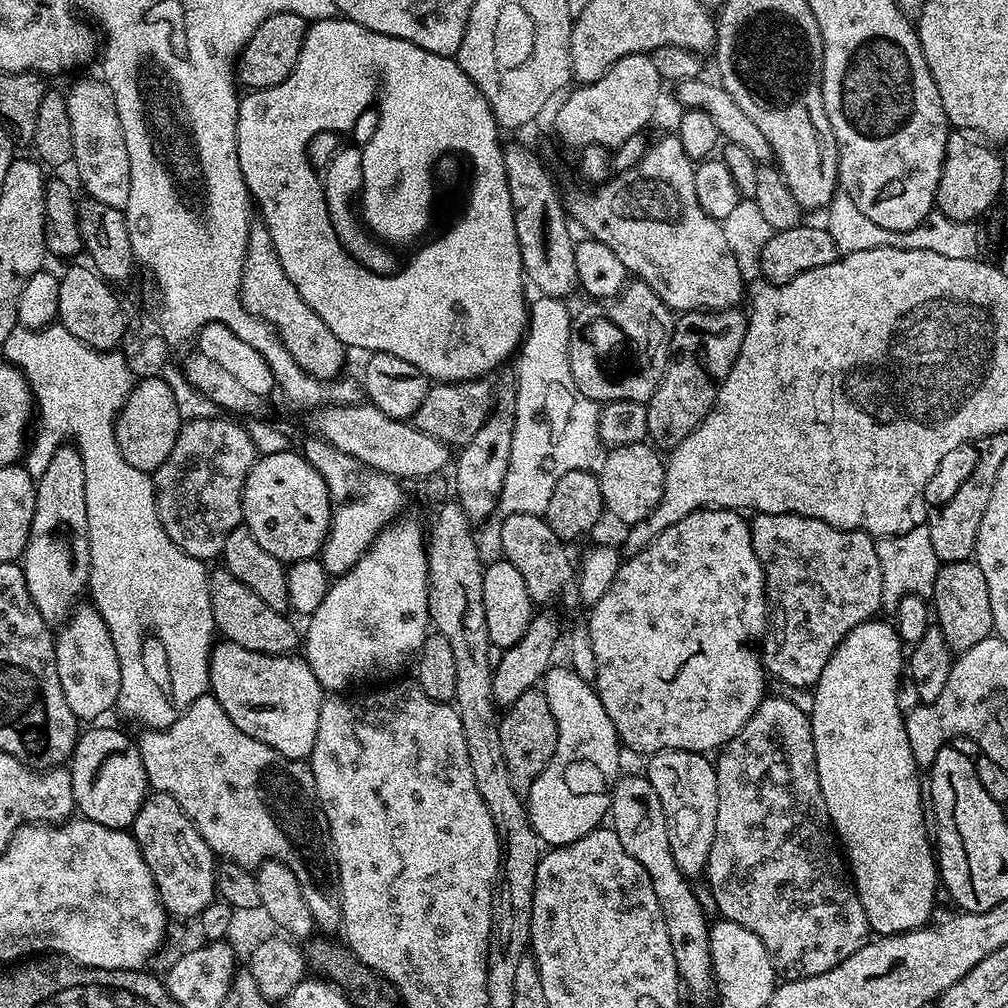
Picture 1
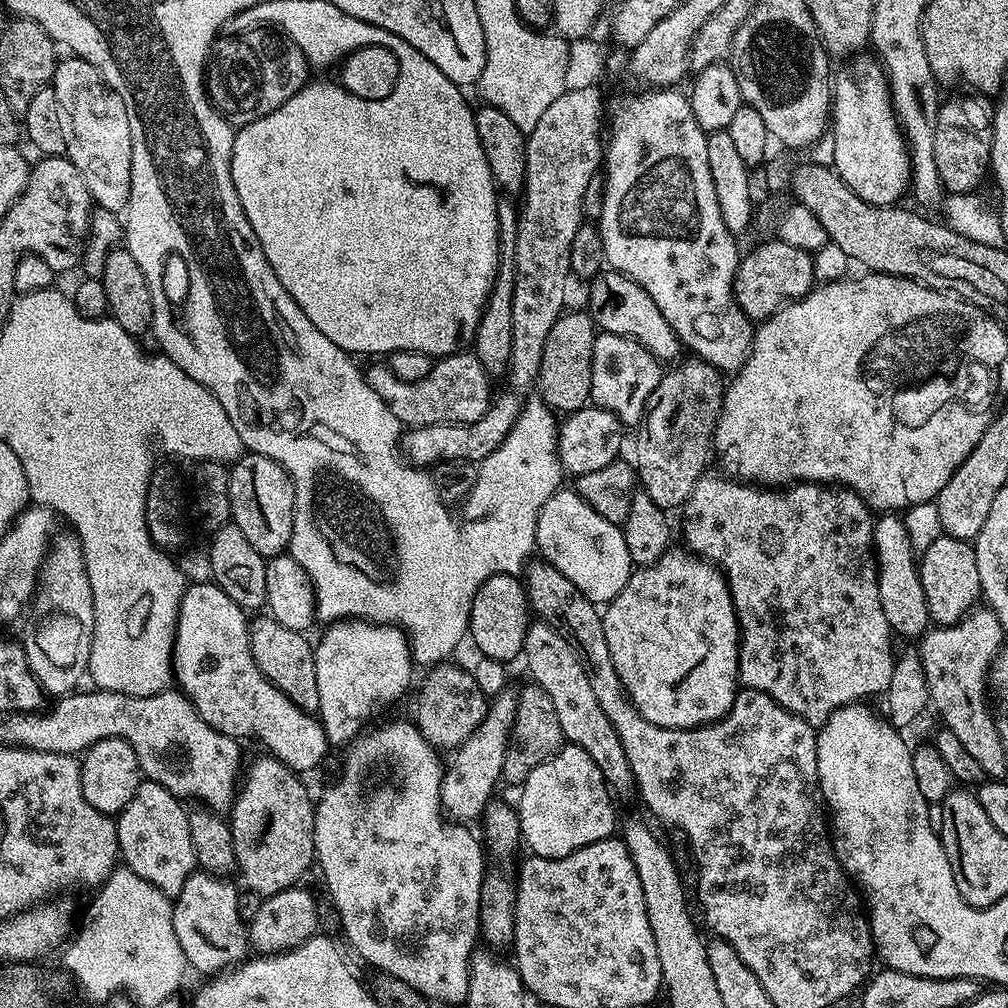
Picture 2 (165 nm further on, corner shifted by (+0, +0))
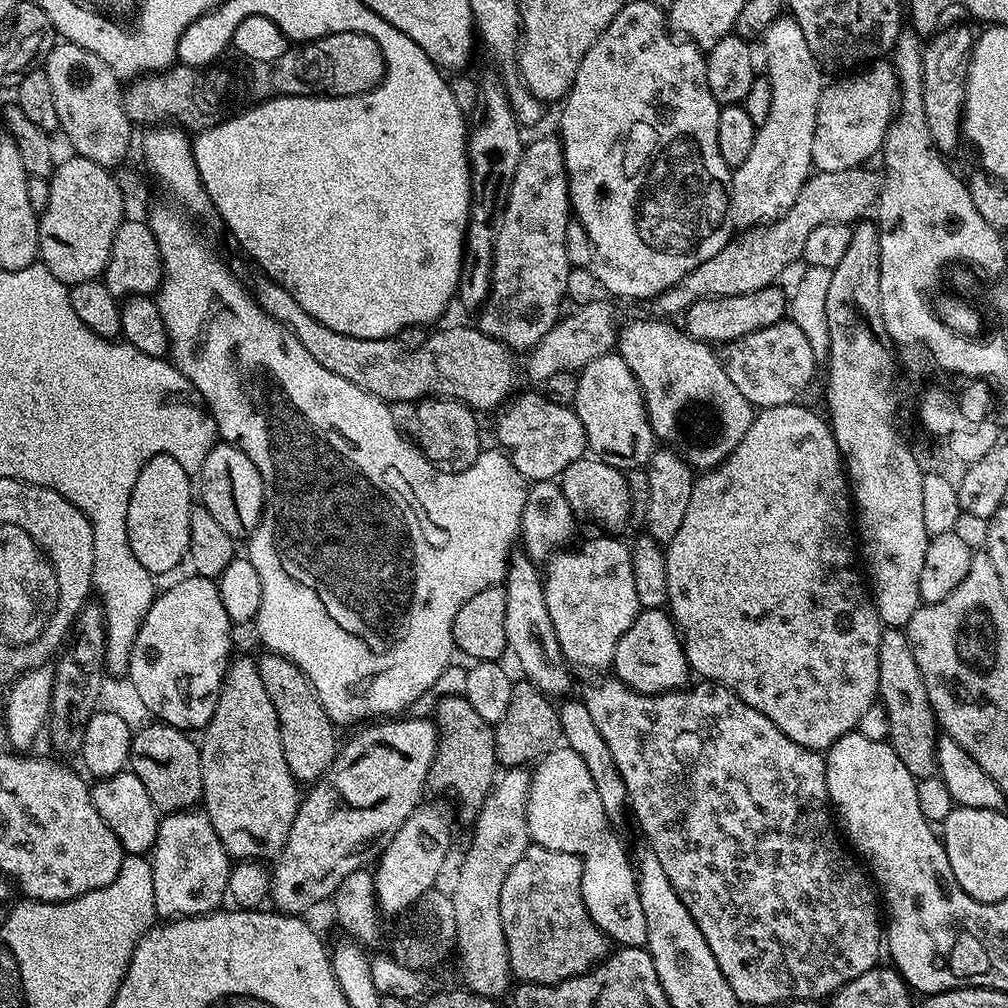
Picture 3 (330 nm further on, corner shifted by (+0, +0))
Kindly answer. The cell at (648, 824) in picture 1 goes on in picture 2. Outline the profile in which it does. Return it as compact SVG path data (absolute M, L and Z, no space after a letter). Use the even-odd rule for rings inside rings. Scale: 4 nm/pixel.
M543 622L529 623L524 639L522 661L528 667L531 683L536 684L546 694L550 694L550 702L554 702L554 711L558 713L558 726L562 726L562 734L568 744L576 744L590 758L594 758L594 766L602 770L602 778L609 789L617 793L631 789L634 777L630 770L630 758L626 758L626 750L622 750L622 740L618 738L618 730L606 718L606 710L598 706L598 698L594 698L594 690L590 686L590 678L586 678L586 670L582 670L582 662L570 650L570 642L562 638L551 626Z

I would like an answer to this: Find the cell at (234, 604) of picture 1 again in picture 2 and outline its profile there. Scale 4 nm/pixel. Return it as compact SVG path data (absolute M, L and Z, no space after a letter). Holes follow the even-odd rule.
M260 614L256 621L246 632L246 639L254 662L258 670L268 681L290 702L294 702L304 712L318 713L318 674L314 674L314 658L316 649L313 641L307 640L308 636L298 630L288 630L285 626L274 619L272 615Z

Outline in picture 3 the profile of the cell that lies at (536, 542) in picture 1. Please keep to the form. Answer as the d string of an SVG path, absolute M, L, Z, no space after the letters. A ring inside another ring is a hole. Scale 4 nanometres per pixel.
M609 678L609 680L602 681L601 684L594 685L593 688L586 689L582 693L582 699L586 710L590 710L590 718L594 718L594 726L598 726L598 734L602 734L602 738L606 738L606 746L610 746L610 754L614 754L614 766L618 766L618 770L622 774L622 782L626 782L631 815L633 817L636 815L636 820L640 823L640 832L648 839L647 847L658 858L658 862L662 862L662 870L666 870L666 878L670 878L670 886L676 891L678 898L682 898L682 906L686 906L686 910L690 910L690 918L694 918L698 930L702 930L702 938L706 938L706 946L710 946L710 954L714 954L726 982L730 982L730 990L734 990L741 1005L780 1004L780 1006L784 1006L790 1000L823 1001L823 996L825 998L831 997L842 986L854 982L854 978L862 978L862 974L866 974L866 970L877 967L881 963L880 952L882 956L882 908L878 903L878 892L869 873L862 867L861 861L846 847L845 841L834 823L834 816L830 811L828 787L826 786L825 757L814 750L798 746L798 742L792 742L790 738L786 738L786 734L782 734L782 730L778 730L778 726L774 726L774 722L770 722L770 718L766 718L766 714L754 710L754 706L746 706L746 702L742 702L742 698L738 698L738 694L734 694L726 686L711 682L696 683L700 684L694 685L695 683L693 683L683 690L674 692L645 694L629 688L621 680Z

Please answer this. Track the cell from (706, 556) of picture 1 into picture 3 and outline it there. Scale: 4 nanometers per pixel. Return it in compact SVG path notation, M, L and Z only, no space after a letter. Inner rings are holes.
M664 608L643 609L630 630L622 634L612 659L612 668L615 679L636 692L655 694L683 689L689 683L690 669L676 621Z

